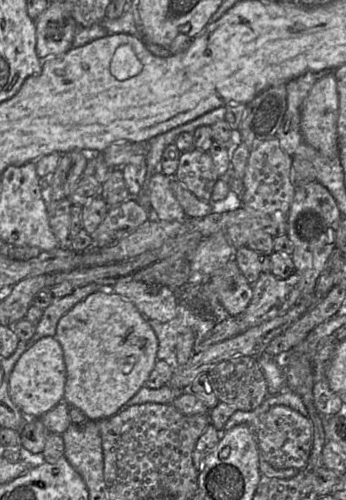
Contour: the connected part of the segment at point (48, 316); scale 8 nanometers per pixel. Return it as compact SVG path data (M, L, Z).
M91 283L86 286L75 288L71 294L65 297L53 300L51 304L43 310L42 317L36 326L35 333L28 341L28 347L43 337L54 337L60 318L88 295L99 290L110 288L111 287L101 287L99 284Z

